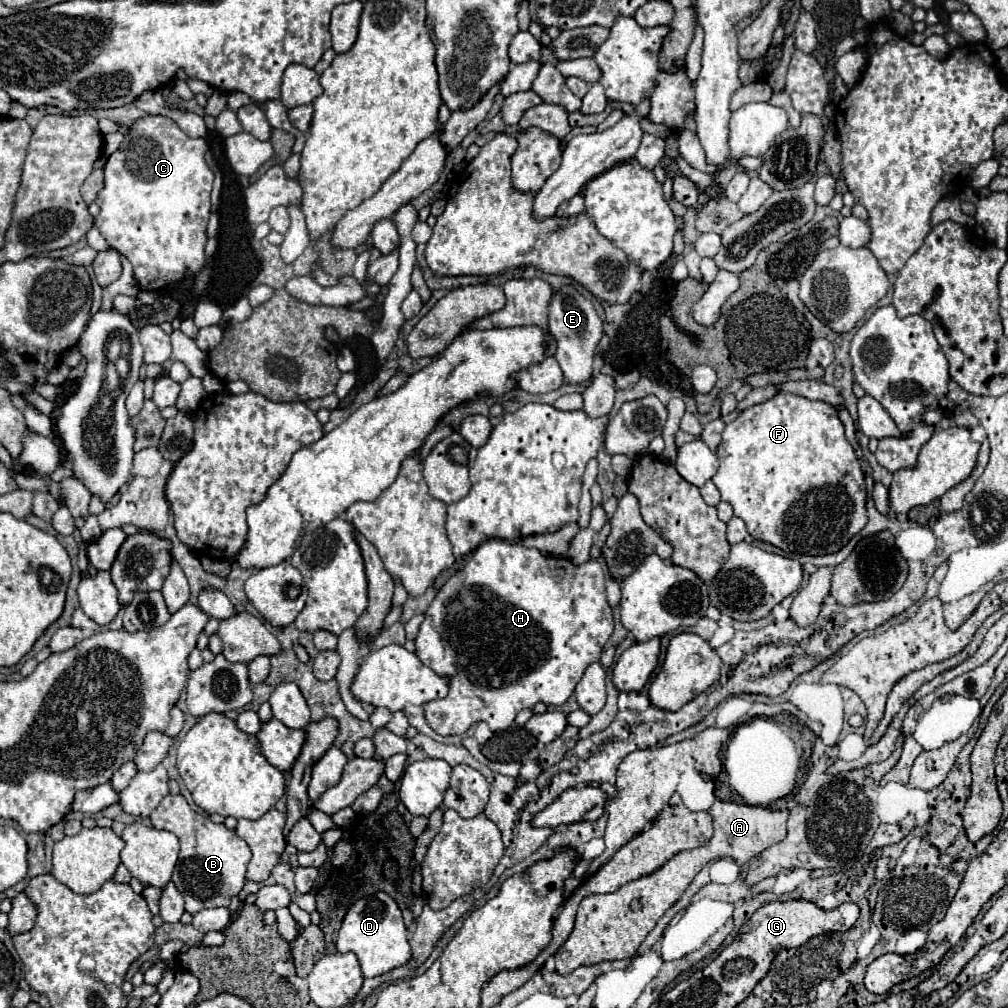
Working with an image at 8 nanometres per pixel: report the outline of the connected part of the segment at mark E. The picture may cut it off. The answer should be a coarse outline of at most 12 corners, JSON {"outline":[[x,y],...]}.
{"outline":[[574,284],[548,306],[566,382],[592,376],[602,320]]}

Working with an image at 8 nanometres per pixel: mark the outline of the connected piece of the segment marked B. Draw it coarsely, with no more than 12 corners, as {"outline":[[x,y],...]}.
{"outline":[[168,794],[150,814],[180,840],[172,882],[186,910],[228,906],[248,844]]}

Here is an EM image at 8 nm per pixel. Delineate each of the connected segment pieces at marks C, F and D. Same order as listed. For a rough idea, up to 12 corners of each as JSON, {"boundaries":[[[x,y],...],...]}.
{"boundaries":[[[170,118],[106,160],[96,226],[142,290],[204,266],[214,172]],[[790,392],[724,428],[712,482],[756,540],[868,522],[838,410]],[[384,892],[350,906],[336,948],[366,978],[412,956],[398,904]]]}

